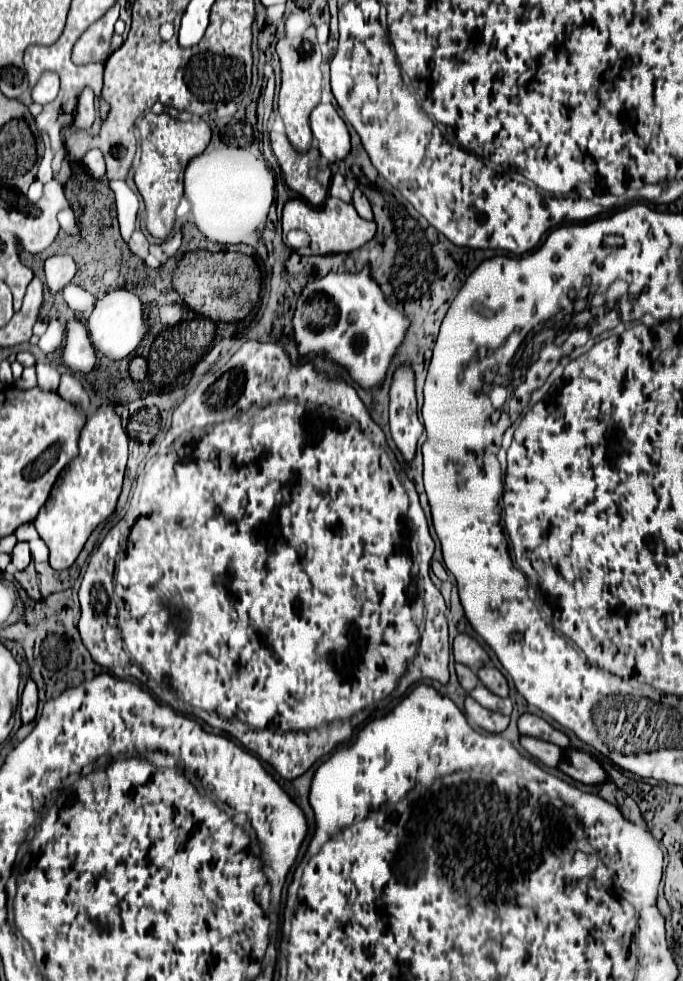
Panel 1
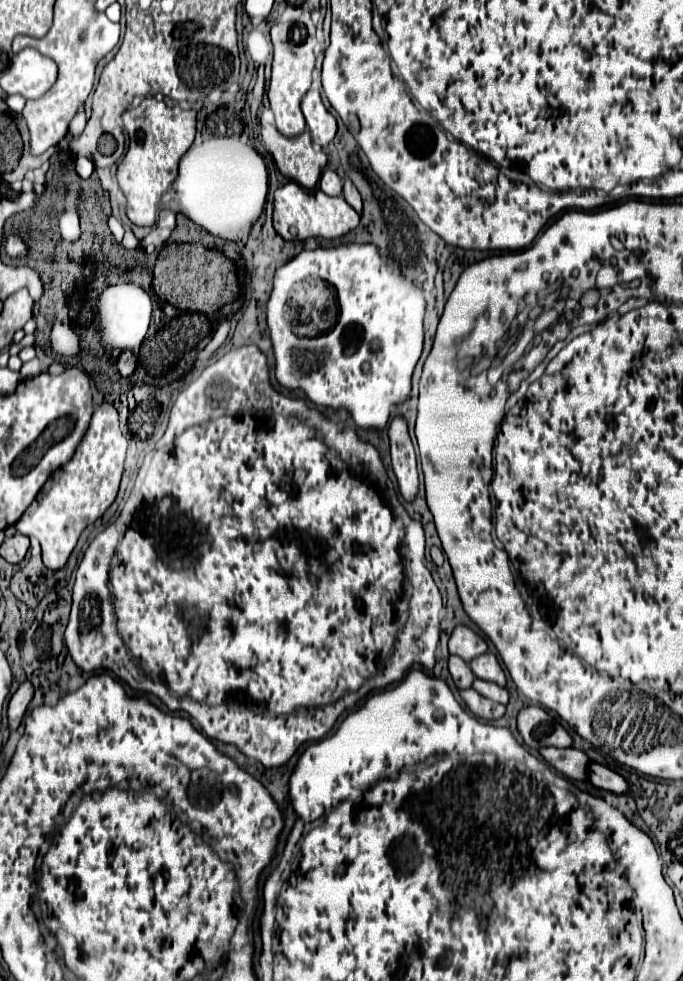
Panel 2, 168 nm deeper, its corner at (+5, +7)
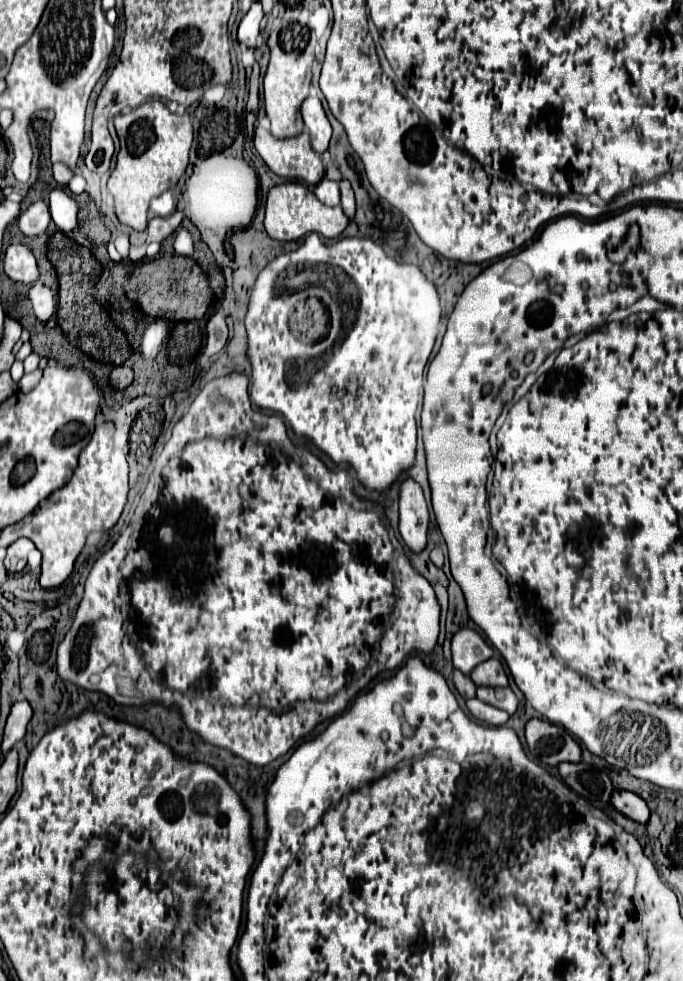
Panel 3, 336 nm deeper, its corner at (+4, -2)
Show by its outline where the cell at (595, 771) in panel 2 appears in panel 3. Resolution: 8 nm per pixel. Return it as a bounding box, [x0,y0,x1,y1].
[612,792,650,824]

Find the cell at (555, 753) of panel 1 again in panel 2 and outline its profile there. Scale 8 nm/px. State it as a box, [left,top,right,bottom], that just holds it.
[539,747,589,779]

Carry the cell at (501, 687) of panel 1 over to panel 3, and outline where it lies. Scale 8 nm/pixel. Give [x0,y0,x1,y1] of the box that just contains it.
[470,658,508,686]

